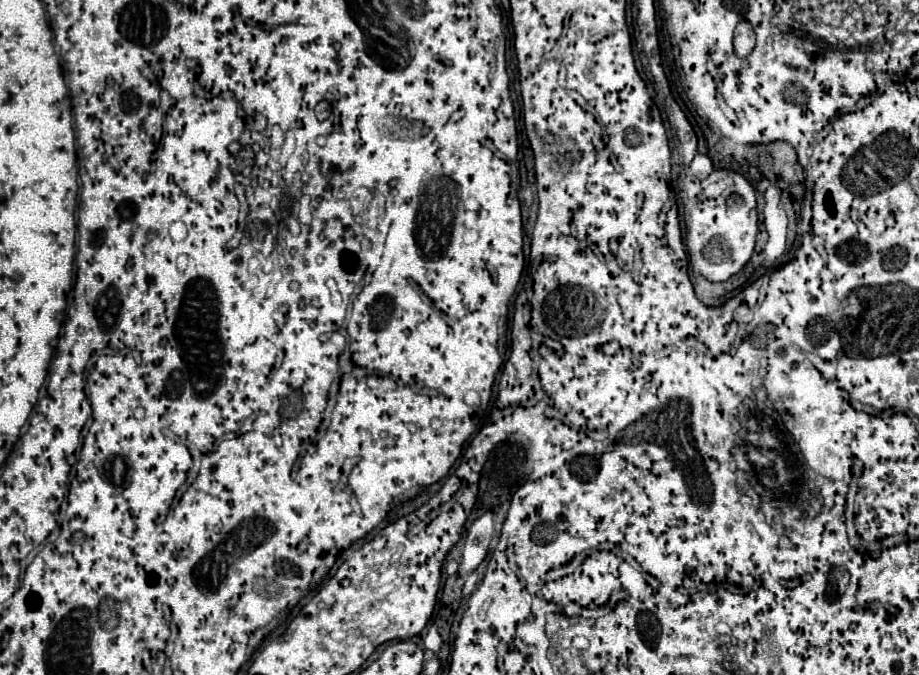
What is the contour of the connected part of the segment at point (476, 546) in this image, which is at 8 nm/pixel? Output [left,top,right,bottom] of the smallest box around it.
[459,512,493,574]

